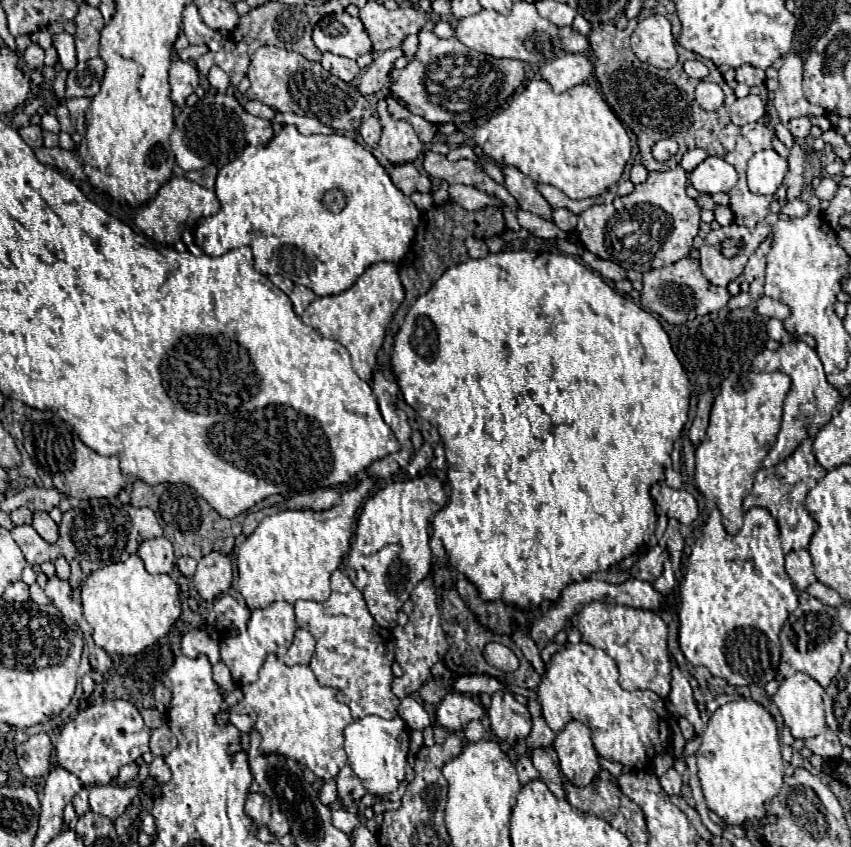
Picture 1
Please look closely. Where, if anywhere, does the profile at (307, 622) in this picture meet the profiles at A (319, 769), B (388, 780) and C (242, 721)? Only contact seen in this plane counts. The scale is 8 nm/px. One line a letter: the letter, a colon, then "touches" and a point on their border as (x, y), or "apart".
A: touches (332, 687)
B: touches (377, 716)
C: apart

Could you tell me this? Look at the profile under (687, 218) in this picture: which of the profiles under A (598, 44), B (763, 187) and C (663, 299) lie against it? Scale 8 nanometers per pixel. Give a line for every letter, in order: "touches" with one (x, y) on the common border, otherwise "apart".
A: touches (657, 170)
B: apart
C: touches (668, 264)

